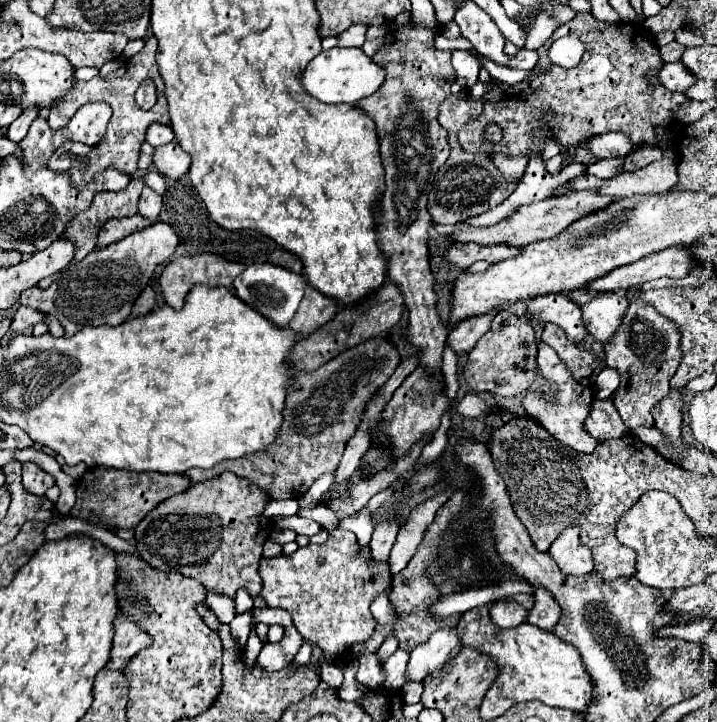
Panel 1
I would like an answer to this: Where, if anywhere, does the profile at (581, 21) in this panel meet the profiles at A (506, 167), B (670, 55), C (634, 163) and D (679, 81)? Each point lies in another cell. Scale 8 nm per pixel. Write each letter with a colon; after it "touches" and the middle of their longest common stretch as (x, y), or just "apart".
A: touches (510, 156)
B: touches (660, 55)
C: touches (645, 146)
D: touches (669, 88)

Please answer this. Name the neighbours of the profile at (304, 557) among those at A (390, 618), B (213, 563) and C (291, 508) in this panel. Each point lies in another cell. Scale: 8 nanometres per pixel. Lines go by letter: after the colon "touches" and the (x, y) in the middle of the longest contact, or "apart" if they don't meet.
A: touches (370, 606)
B: touches (260, 576)
C: apart

